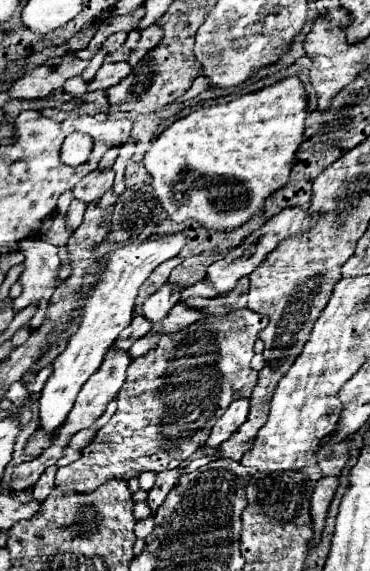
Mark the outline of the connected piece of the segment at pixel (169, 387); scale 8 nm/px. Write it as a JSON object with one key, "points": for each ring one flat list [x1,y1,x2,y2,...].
{"points":[[242,308,224,316,204,316,182,332,162,336,160,350,148,354,148,364,144,358,132,360,128,378,116,396,116,414,82,450,80,460,58,468,56,486,62,492,88,492,112,478,128,480,146,470,162,472,188,460,188,450,176,442,212,426,232,400,252,394,252,388,226,388,226,384,240,368,250,368,254,342,266,324,266,316]]}

